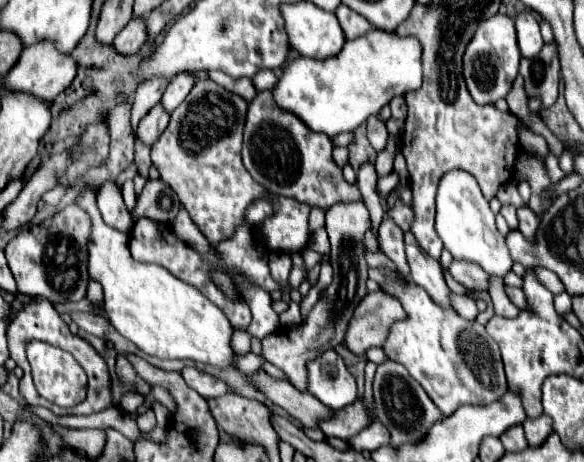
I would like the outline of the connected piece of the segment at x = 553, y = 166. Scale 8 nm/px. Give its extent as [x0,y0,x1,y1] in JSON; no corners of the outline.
[543,152,565,184]

